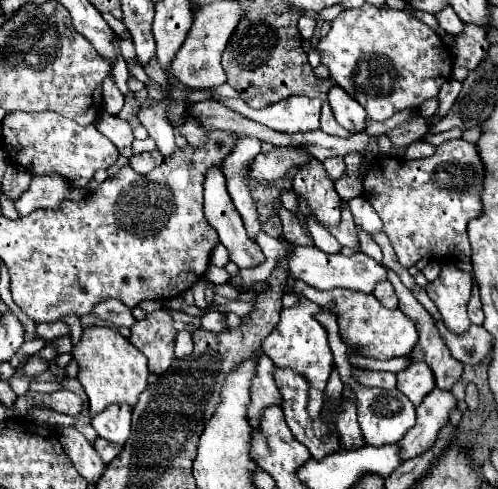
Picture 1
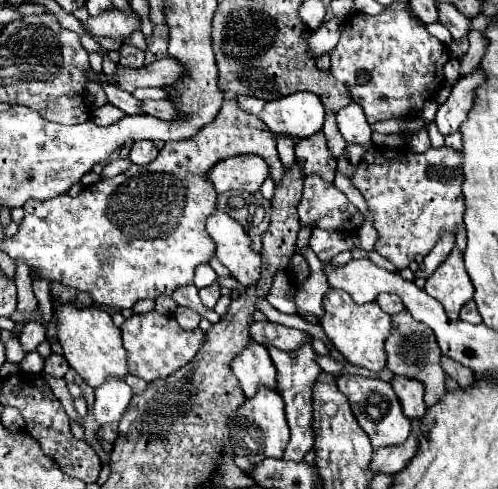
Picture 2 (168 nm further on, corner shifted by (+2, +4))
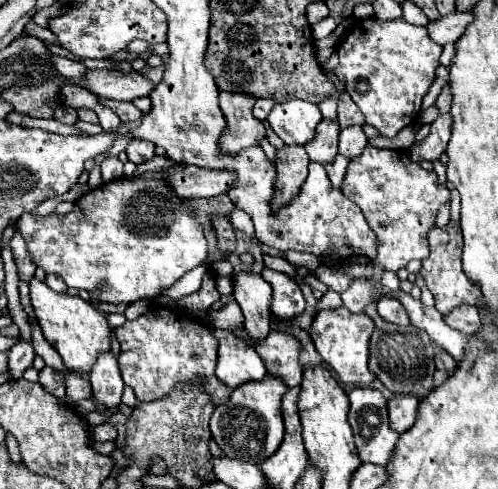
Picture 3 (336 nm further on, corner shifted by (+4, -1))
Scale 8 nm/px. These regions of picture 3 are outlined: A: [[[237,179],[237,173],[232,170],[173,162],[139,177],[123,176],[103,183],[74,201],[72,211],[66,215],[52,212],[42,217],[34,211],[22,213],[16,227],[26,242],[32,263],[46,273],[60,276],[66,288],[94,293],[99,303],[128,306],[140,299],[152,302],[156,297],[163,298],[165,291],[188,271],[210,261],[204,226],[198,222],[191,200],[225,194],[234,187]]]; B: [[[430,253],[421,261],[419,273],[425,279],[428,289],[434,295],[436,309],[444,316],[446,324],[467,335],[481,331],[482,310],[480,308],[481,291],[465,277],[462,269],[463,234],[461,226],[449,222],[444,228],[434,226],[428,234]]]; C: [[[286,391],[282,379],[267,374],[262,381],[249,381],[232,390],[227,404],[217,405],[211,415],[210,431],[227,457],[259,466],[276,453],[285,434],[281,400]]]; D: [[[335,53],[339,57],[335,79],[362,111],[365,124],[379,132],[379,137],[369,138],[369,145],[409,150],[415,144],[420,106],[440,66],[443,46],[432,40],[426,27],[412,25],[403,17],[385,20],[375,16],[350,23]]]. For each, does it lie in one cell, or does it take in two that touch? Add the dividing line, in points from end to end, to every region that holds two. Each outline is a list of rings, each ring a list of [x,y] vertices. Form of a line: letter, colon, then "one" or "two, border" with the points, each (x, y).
A: two, border (187, 166), (175, 169), (167, 179), (179, 196), (190, 200)
B: two, border (479, 306), (461, 305), (453, 308), (444, 316)
C: one
D: two, border (417, 125), (406, 125), (394, 136), (379, 136)

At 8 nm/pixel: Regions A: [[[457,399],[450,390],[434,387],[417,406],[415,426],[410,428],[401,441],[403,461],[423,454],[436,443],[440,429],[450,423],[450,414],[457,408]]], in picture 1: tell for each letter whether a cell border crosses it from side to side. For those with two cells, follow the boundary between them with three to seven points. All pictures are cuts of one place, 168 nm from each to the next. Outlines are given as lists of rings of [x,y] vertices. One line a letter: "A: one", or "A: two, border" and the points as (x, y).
A: one

